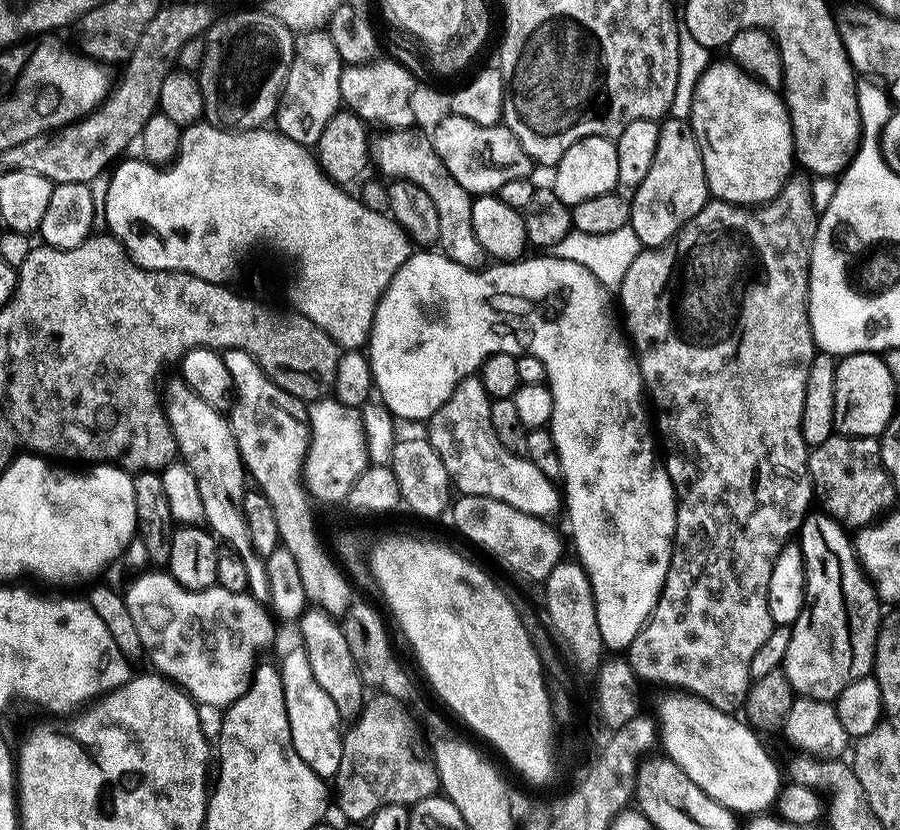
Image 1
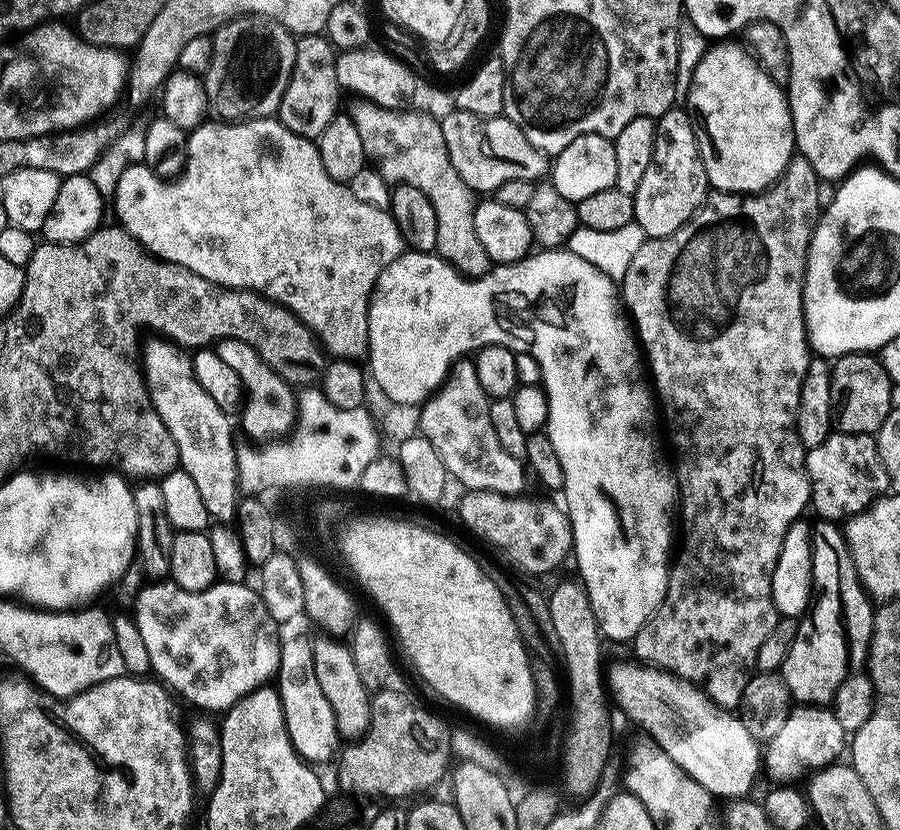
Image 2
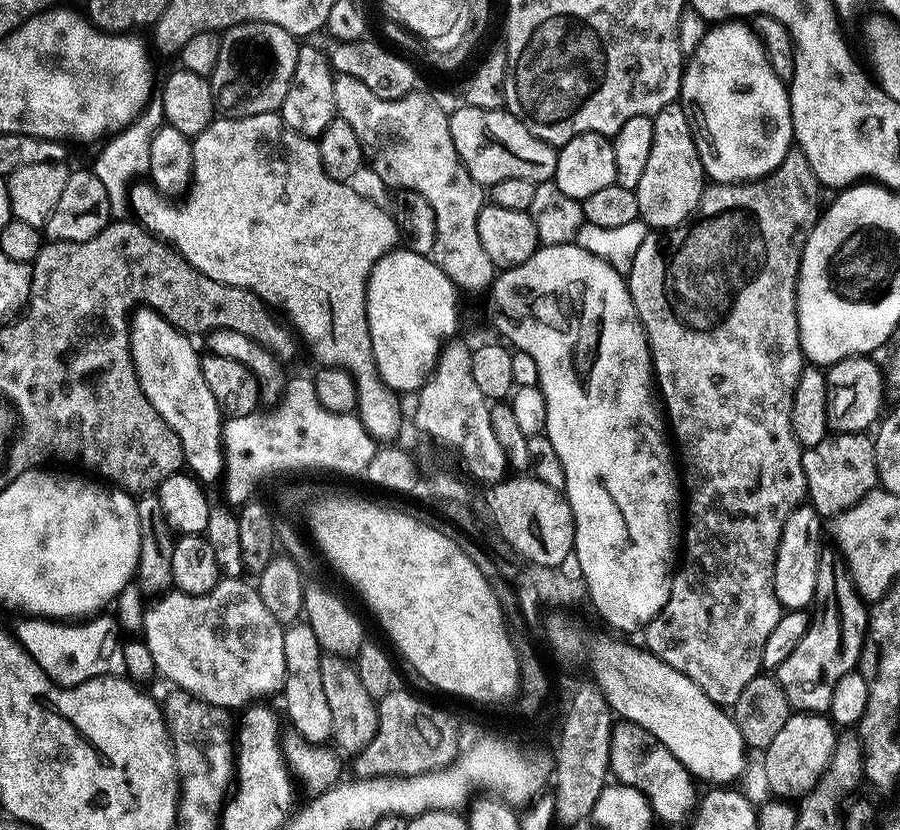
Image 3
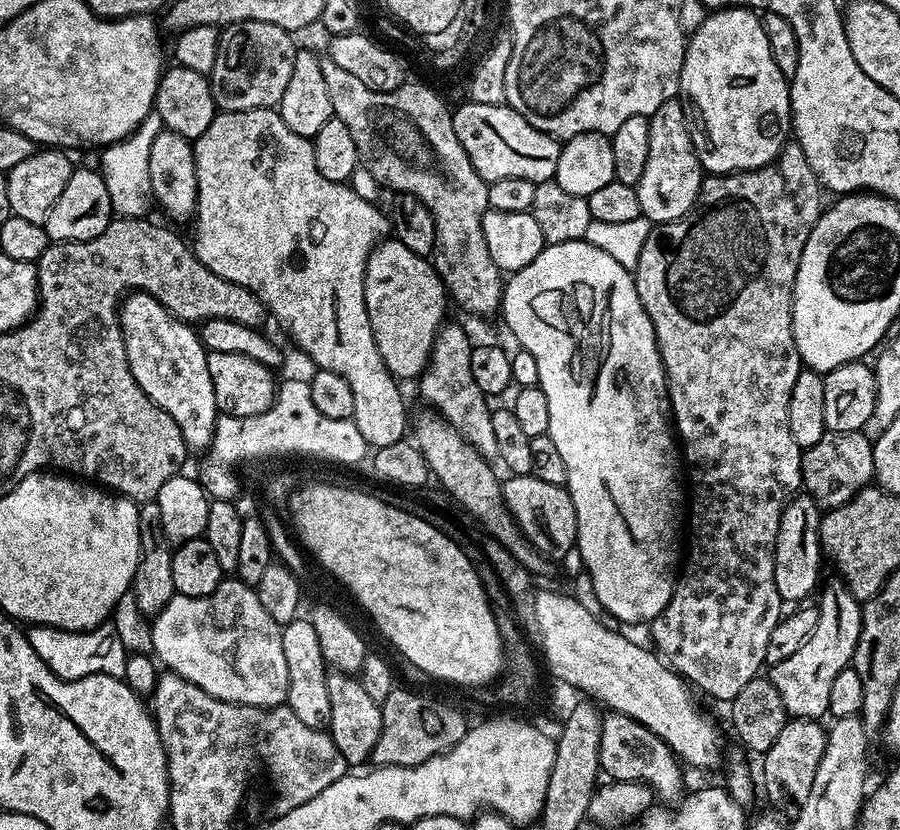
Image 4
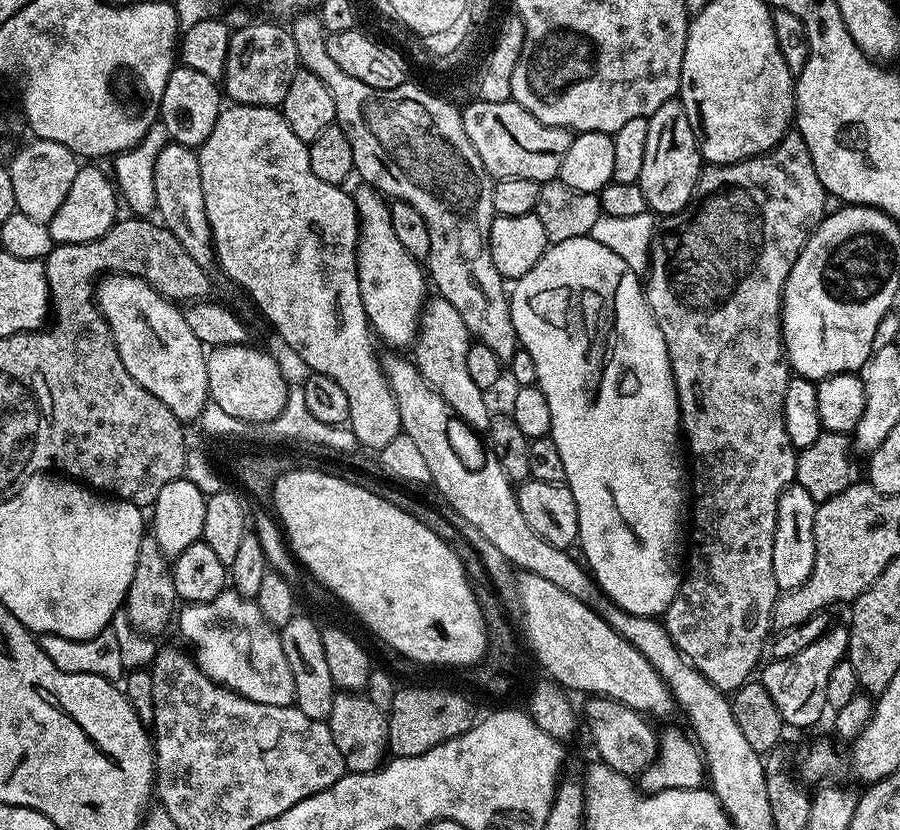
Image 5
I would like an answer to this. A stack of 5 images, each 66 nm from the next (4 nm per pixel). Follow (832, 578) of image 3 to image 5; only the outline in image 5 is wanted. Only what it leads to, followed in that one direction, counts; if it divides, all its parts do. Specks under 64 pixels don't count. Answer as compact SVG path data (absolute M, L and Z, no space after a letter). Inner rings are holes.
M829 627L828 632L818 642L806 646L806 650L798 650L790 658L772 660L763 665L758 680L770 690L770 698L774 698L774 706L778 706L778 712L782 714L785 725L792 728L808 728L823 718L828 708L826 700L826 685L829 683L830 674L834 666L848 654L848 630L847 627Z

